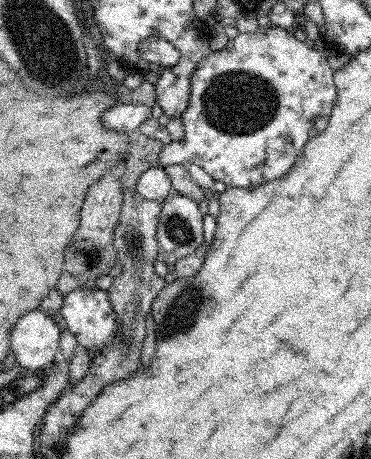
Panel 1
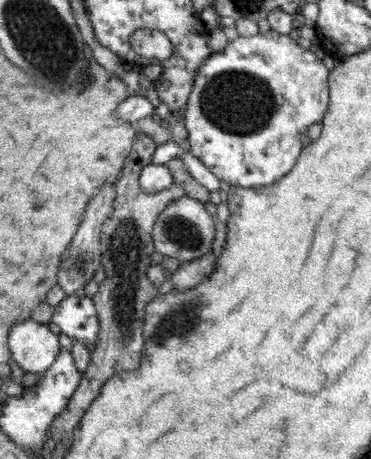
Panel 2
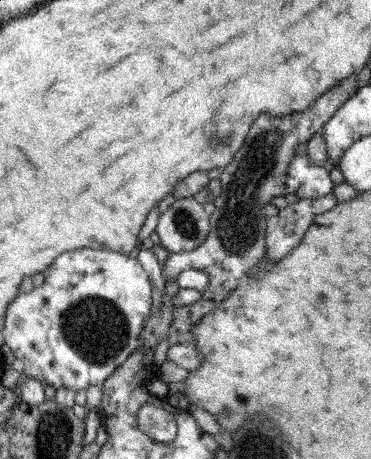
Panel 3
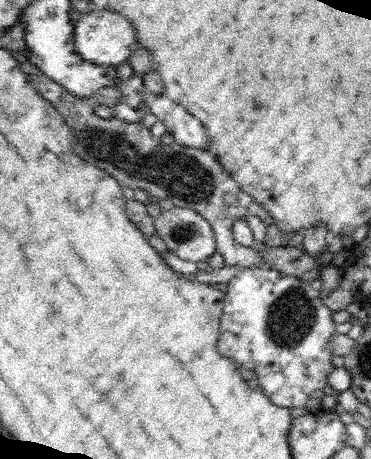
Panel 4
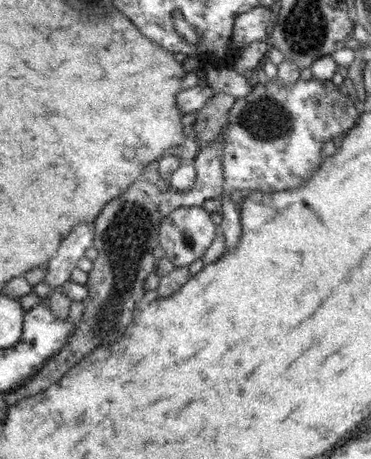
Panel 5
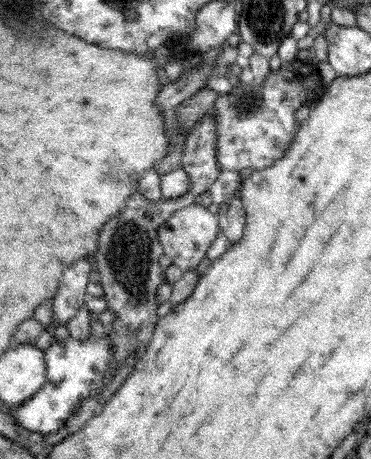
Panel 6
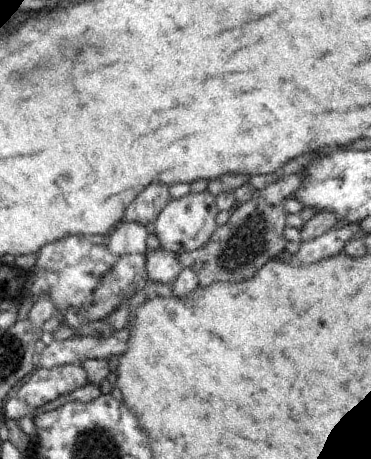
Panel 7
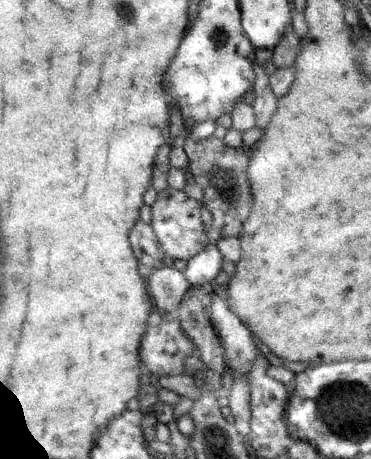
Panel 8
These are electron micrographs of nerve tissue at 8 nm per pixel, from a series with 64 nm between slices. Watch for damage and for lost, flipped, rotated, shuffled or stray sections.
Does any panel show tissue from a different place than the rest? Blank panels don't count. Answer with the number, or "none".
none

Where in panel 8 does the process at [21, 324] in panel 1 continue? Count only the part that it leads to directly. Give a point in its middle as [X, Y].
[265, 13]

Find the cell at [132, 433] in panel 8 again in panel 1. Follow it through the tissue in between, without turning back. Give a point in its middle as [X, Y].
[348, 27]

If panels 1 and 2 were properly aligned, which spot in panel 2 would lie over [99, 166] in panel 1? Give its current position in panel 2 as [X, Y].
[101, 163]

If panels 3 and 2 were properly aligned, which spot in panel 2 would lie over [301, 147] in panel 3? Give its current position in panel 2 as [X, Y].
[92, 345]

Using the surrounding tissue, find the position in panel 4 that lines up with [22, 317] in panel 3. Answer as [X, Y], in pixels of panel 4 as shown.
[277, 390]

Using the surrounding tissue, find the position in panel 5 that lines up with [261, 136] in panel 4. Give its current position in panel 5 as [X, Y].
[80, 159]

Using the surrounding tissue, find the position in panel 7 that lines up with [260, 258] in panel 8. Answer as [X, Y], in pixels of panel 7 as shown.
[192, 309]

